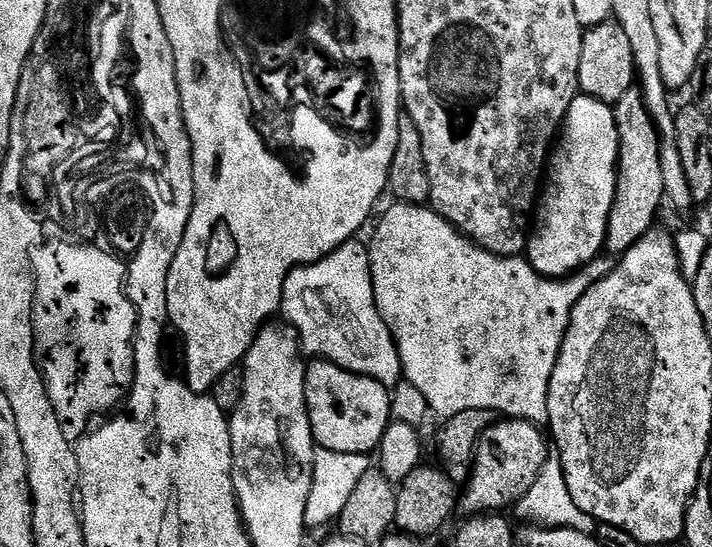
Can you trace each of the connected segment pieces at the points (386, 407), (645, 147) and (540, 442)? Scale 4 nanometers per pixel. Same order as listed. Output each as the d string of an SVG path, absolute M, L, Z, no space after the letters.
M313 359L304 369L304 389L306 390L306 406L312 427L312 439L327 452L342 454L372 454L379 449L384 431L392 420L392 398L389 389L372 380L369 376L360 376L356 372L348 372L343 364L332 364L328 360Z
M633 86L614 106L618 138L620 139L620 166L616 178L616 205L608 215L608 238L606 248L609 253L629 252L639 240L653 231L660 203L665 203L664 182L662 180L662 158L660 157L660 136L656 124L644 105L639 87Z
M511 418L497 419L495 424L489 426L480 436L476 443L476 459L471 473L466 481L466 487L462 492L462 508L468 514L496 514L501 510L511 509L534 486L534 478L542 470L542 466L548 461L550 444L537 425L529 420L514 420Z

